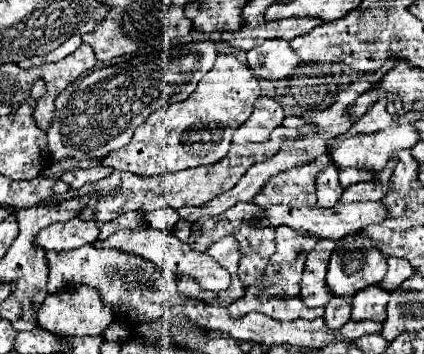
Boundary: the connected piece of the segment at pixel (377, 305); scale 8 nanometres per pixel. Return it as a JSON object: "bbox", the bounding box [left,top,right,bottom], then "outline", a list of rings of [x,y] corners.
{"bbox":[352,286,390,322],"outline":[[[370,286],[370,288],[364,288],[362,292],[356,292],[352,302],[352,320],[384,322],[388,294],[390,292],[382,292],[382,288],[378,286]]]}

